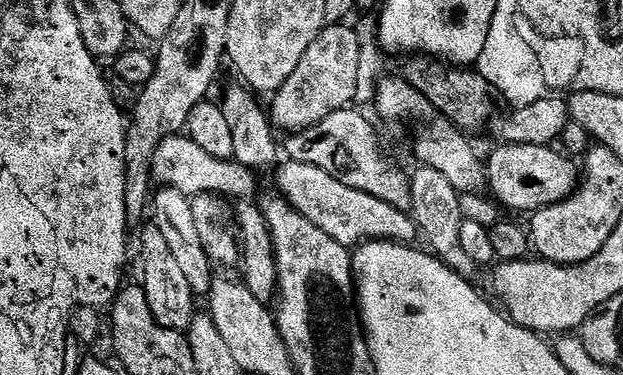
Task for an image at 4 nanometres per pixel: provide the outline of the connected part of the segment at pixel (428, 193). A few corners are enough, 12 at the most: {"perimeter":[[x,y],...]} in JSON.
{"perimeter":[[420,166],[411,211],[426,246],[474,280],[480,264],[461,245],[461,192]]}

